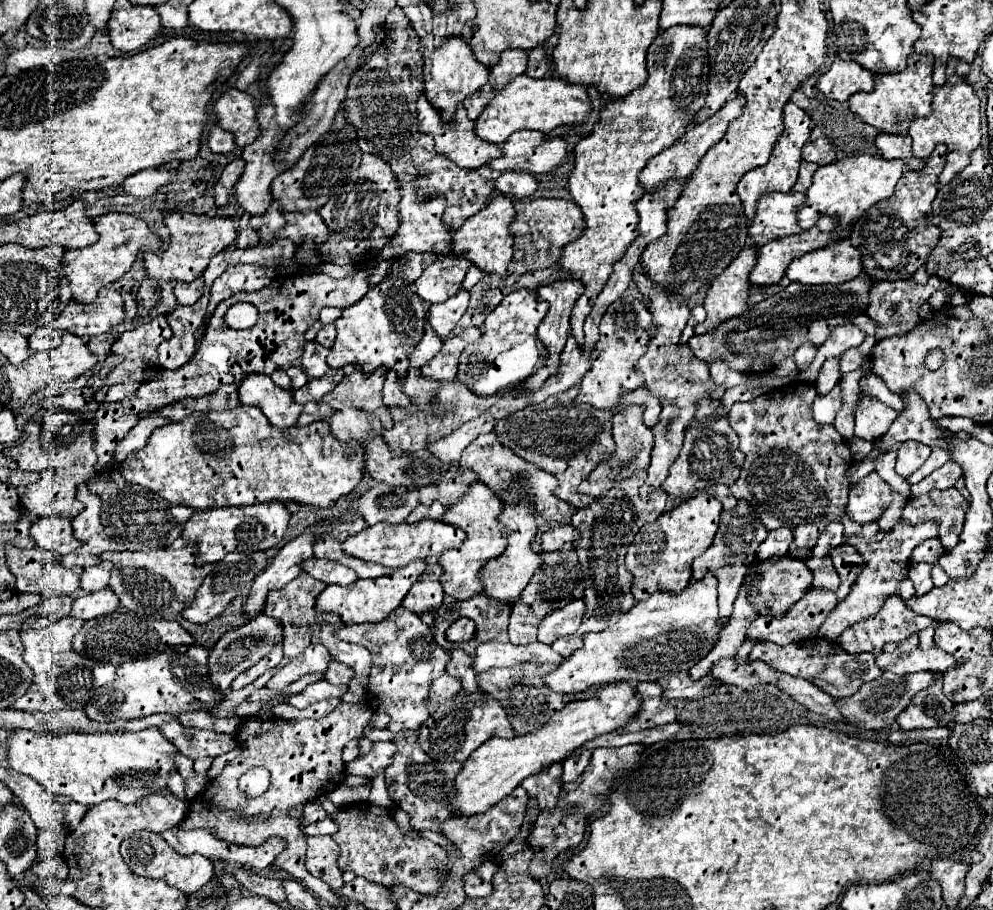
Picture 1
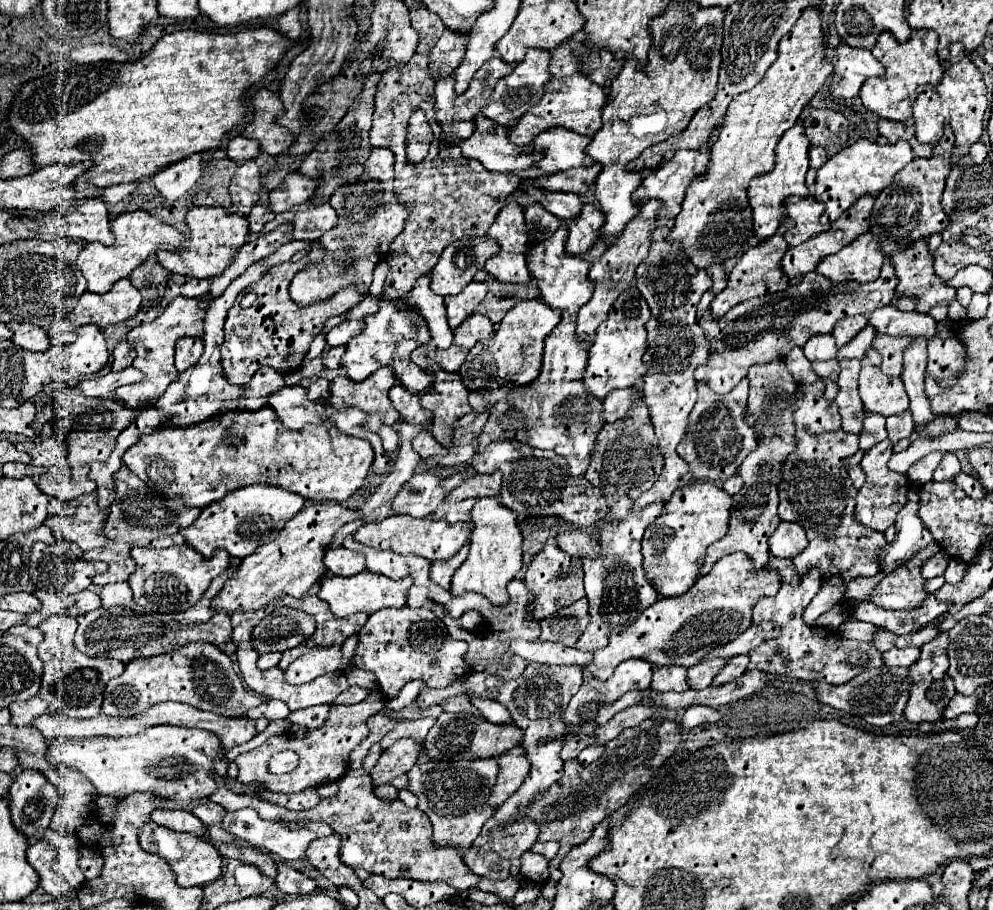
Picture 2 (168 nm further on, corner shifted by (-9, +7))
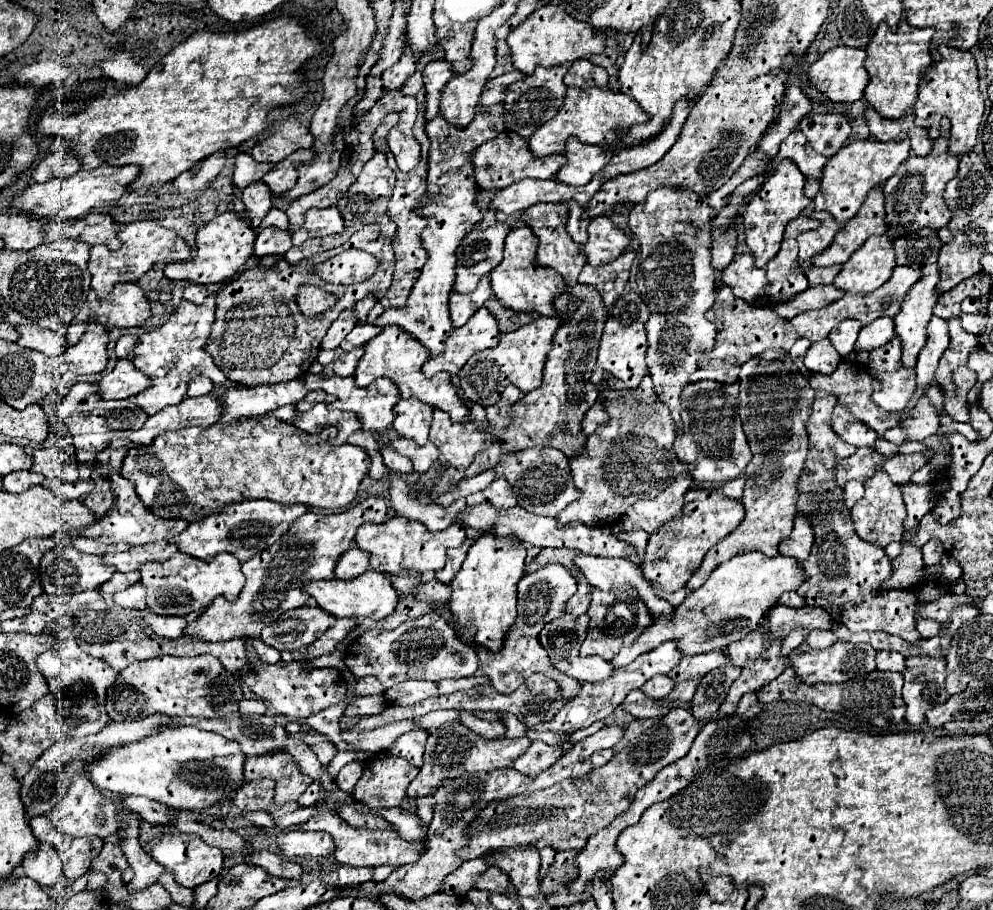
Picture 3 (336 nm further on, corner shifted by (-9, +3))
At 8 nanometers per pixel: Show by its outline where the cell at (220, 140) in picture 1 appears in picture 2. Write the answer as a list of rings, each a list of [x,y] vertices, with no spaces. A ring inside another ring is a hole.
[[[236,136],[228,144],[228,158],[236,164],[242,164],[246,160],[254,160],[260,152],[260,146],[256,140],[248,140],[244,136]]]

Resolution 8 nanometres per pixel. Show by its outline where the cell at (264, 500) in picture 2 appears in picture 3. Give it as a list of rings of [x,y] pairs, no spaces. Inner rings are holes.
[[[244,500],[236,504],[228,504],[210,516],[190,522],[184,532],[180,532],[172,542],[178,546],[180,552],[200,558],[200,560],[212,560],[220,552],[234,554],[240,562],[250,560],[254,554],[262,552],[264,548],[272,546],[282,534],[290,530],[294,520],[308,512],[308,506],[304,504],[278,504],[268,500]]]

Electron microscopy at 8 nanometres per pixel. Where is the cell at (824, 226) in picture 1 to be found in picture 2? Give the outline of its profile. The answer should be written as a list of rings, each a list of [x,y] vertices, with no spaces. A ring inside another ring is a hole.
[[[868,194],[868,196],[860,198],[850,210],[846,210],[836,222],[832,222],[832,226],[830,226],[828,232],[818,234],[816,238],[810,238],[808,242],[804,242],[804,244],[800,244],[800,246],[796,246],[796,248],[792,246],[792,248],[784,254],[784,258],[782,258],[782,270],[784,270],[784,274],[786,274],[788,278],[794,278],[794,276],[798,276],[798,274],[804,276],[804,274],[812,272],[812,270],[818,266],[818,262],[820,262],[822,258],[826,258],[826,256],[830,256],[830,254],[836,254],[838,250],[842,250],[844,246],[848,246],[852,240],[856,240],[860,234],[868,232],[872,206],[874,206],[874,196]]]

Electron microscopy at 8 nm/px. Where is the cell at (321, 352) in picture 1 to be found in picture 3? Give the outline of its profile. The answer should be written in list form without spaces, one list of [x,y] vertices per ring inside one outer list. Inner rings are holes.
[[[354,348],[354,350],[342,354],[342,356],[334,362],[334,366],[332,366],[334,374],[338,374],[338,376],[352,376],[354,370],[356,370],[356,364],[358,364],[358,360],[360,360],[362,354],[364,354],[362,348]]]

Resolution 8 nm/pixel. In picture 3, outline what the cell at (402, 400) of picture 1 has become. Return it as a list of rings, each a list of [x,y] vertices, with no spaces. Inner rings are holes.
[[[400,398],[394,406],[394,412],[396,420],[392,426],[400,436],[412,438],[418,444],[428,440],[428,430],[432,422],[432,408],[428,404],[418,402],[416,398]]]

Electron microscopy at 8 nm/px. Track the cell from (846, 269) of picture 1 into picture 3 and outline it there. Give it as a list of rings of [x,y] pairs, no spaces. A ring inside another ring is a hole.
[[[872,236],[842,264],[834,286],[852,294],[874,292],[890,278],[894,266],[892,242],[886,236]]]

